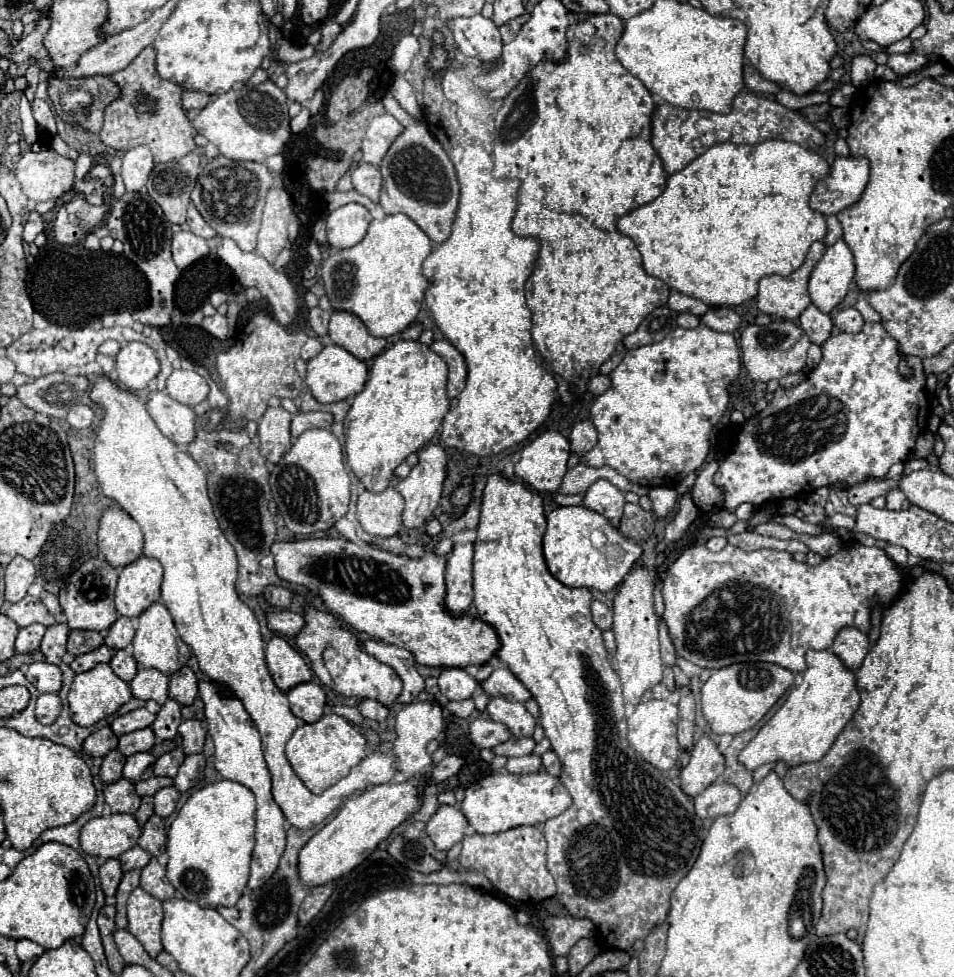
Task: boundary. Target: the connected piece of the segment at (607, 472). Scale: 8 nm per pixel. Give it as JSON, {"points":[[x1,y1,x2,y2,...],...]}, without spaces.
{"points":[[576,464,574,468,570,468,566,472,564,482,558,488,558,492,560,494,584,494,588,490,588,486,594,480,598,480,598,478,604,478,604,480,614,482,614,486,618,486,622,492,634,492,638,496,648,494,648,488,646,486,638,486,638,484,628,482,622,474,618,474,616,470,612,470,608,466,604,466,604,468,588,468,584,464]]}

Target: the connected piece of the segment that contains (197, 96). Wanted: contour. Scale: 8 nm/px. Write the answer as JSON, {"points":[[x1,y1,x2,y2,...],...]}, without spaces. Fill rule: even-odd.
{"points":[[184,92,182,94,182,108,184,110,200,110,204,108,212,98,200,92]]}

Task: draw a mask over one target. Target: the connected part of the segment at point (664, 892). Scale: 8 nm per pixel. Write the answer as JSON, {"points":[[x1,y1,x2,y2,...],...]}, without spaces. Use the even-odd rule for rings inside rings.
{"points":[[492,474,486,482,486,488,484,488,480,522,478,522,476,530,478,530,478,536,476,536,476,542,474,542,474,606,478,610,478,616,482,620,486,620,488,624,492,624,498,632,498,638,500,638,500,644,502,644,502,648,498,650,498,658,514,672,514,676,538,700,540,724,546,732,546,738,550,738,550,742,552,742,552,750,558,754,558,758,562,762,564,772,560,774,560,780,574,800,572,806,564,814,550,818,544,824,544,836,546,836,546,842,548,842,548,870,556,880,558,898,568,908,568,912,572,916,594,920,594,924,598,926,598,942,600,944,630,952,638,938,646,938,648,932,656,924,666,920,666,916,670,912,670,896,672,896,674,888,678,886,678,882,682,880,682,876,686,876,686,872,694,866,694,860,700,854,700,846,704,842,706,832,702,830,698,816,694,816,692,800,682,792,682,788,676,782,672,782,668,776,664,778,664,772,654,768,642,756,636,756,634,748,626,740,628,730,626,730,626,716,624,716,622,686,620,686,620,678,612,670,608,652,604,648,602,632,592,622,590,590,588,588,568,588,562,582,558,582,546,568,546,562,544,562,544,556,542,556,542,536,544,536,544,530,546,530,546,516,544,516,544,502,538,496,538,492,528,488,524,482,520,482,516,478,510,480,504,474]]}

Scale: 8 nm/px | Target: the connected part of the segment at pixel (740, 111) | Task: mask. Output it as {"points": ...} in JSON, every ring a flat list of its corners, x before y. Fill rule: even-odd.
{"points":[[740,92,734,98,732,112,726,116,706,110,684,110,670,104,662,104,654,110,652,118,652,144,658,156,662,158,668,174,680,172,682,168,686,168,686,164,702,156,702,152,706,152,706,148,714,144,756,144,772,138,796,142,804,148,818,148,824,144,824,136,810,122,806,122,800,112,778,104,774,98,766,98,754,92]]}

